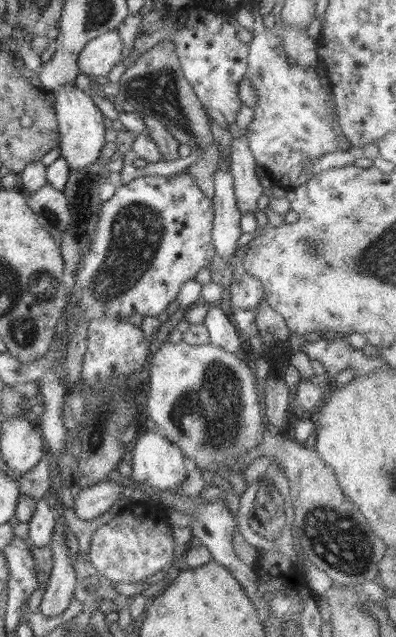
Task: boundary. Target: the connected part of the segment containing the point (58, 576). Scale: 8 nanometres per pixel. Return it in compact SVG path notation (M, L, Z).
M59 515L55 518L53 539L48 545L53 551L53 569L39 606L45 618L55 618L67 610L77 585L76 571L71 562L71 550L66 544L65 529L68 529L65 517Z

